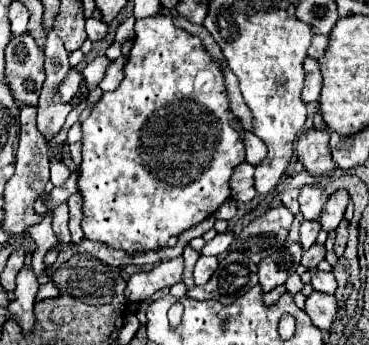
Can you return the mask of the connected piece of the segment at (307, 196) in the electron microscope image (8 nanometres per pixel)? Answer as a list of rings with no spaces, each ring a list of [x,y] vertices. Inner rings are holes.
[[[303,186],[299,194],[299,204],[301,204],[301,214],[307,220],[317,220],[323,206],[327,202],[327,194],[319,186]]]

